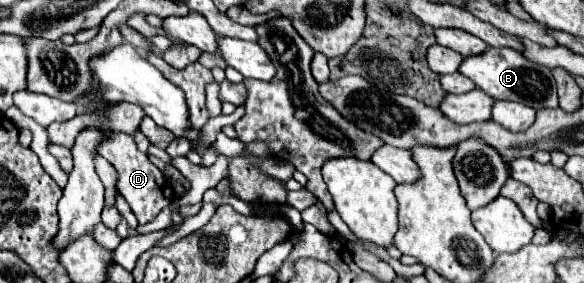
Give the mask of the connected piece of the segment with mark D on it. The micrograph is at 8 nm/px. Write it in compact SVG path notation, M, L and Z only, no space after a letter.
M108 131L104 133L104 139L98 143L98 153L110 163L114 165L116 173L118 173L118 181L116 181L116 187L118 191L124 195L124 199L128 201L132 213L136 215L138 223L144 225L148 221L152 221L162 207L166 207L170 201L172 201L172 189L168 185L162 185L160 187L160 181L168 181L162 171L148 159L148 155L140 153L136 143L134 143L134 137L132 135L126 135L126 133L114 133L114 131Z

